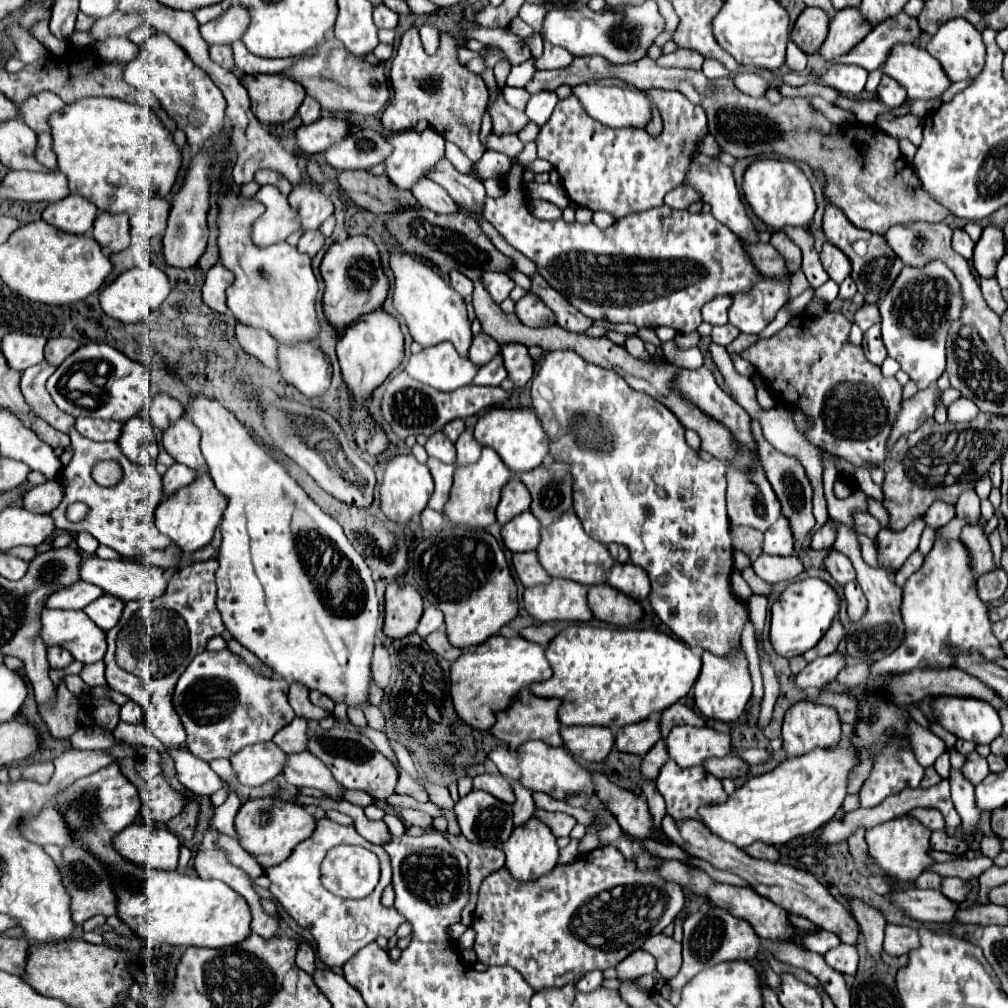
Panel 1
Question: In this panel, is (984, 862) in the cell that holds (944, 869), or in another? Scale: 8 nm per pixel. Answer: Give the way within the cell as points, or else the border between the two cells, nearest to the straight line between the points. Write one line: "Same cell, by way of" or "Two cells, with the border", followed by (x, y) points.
Same cell, by way of (964, 867)

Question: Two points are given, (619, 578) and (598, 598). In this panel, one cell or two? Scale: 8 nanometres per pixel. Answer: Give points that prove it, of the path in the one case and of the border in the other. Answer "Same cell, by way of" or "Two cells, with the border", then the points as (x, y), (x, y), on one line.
Two cells, with the border (607, 583), (611, 587), (617, 589), (617, 591), (624, 593), (627, 597), (631, 597), (631, 599), (635, 599), (635, 601), (639, 602)

